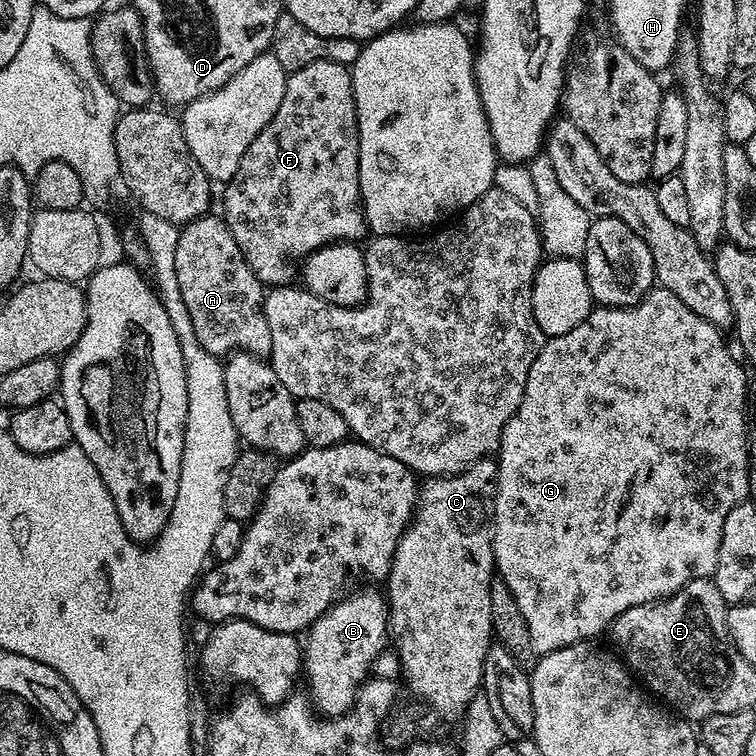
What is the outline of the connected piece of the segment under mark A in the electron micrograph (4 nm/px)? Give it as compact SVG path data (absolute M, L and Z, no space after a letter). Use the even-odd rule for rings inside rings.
M205 214L180 228L178 251L174 257L174 270L178 270L178 290L182 290L182 302L190 310L190 322L194 322L194 334L206 351L224 358L233 352L248 352L251 356L270 357L270 326L266 326L264 313L265 285L250 270L234 234L219 215Z

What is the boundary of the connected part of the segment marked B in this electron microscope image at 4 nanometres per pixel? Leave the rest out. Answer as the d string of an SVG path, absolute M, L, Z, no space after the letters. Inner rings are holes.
M383 591L380 592L356 592L345 595L336 601L331 608L324 611L321 616L307 629L308 644L302 648L302 676L308 679L307 695L310 697L315 711L325 717L342 716L352 708L356 700L356 693L369 679L373 671L376 657L385 651L390 644L390 617L388 605Z

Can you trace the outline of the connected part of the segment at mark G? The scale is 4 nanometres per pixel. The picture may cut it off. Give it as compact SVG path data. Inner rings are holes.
M653 286L649 292L642 297L640 303L633 308L606 308L603 306L593 307L589 314L574 330L566 330L566 334L545 339L540 346L538 358L534 358L534 366L530 366L530 374L526 378L526 390L522 394L522 402L518 410L506 422L506 426L500 435L500 446L498 449L498 463L496 465L496 501L494 502L494 514L492 515L492 553L494 554L494 568L499 579L510 586L510 594L518 601L518 607L522 609L522 614L526 618L526 626L530 626L530 642L533 653L537 657L550 654L554 650L562 650L571 644L582 644L591 641L591 636L596 636L599 632L607 633L612 627L612 623L630 606L642 606L643 604L654 604L664 600L667 596L674 595L682 586L686 586L695 580L707 580L715 577L718 566L718 546L722 542L722 526L726 522L726 514L734 510L734 506L745 503L749 499L748 494L748 418L746 415L746 405L748 402L748 386L750 377L744 373L745 365L738 359L737 353L728 349L728 344L724 341L725 333L719 328L715 328L706 318L694 314L690 306L685 306L682 301L670 294L670 290L659 286Z

